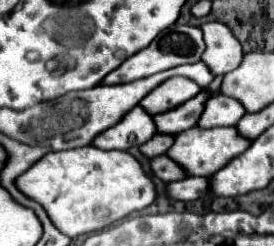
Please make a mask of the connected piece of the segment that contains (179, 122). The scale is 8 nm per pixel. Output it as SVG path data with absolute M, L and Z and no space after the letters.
M201 91L197 97L193 97L187 103L175 107L173 111L165 111L165 113L159 113L159 115L153 115L157 133L177 135L177 133L183 133L183 131L195 127L207 97L209 97L207 91Z

